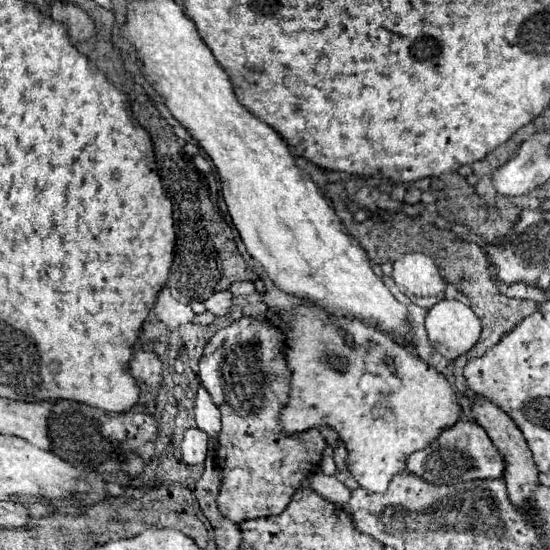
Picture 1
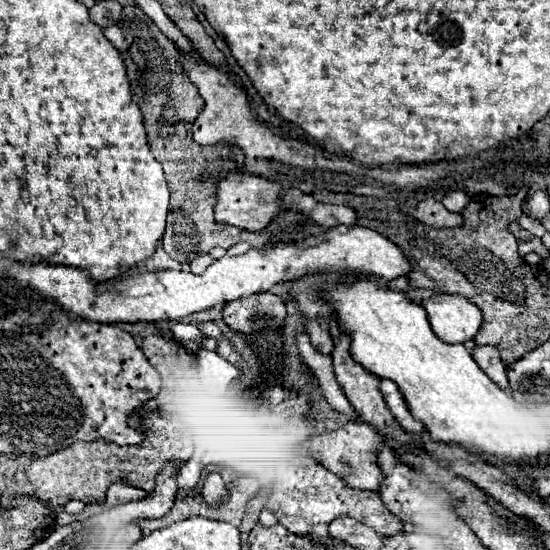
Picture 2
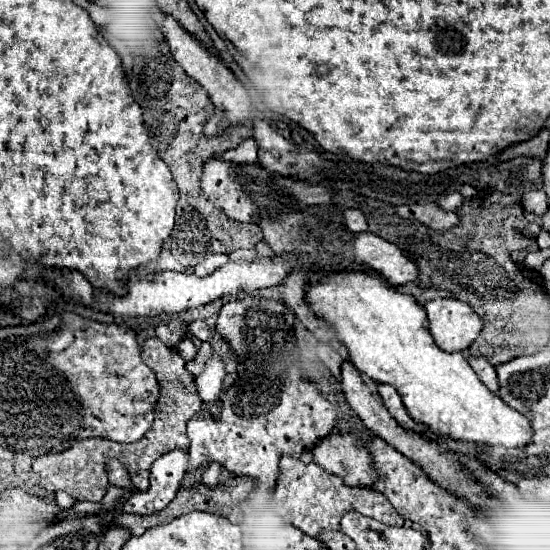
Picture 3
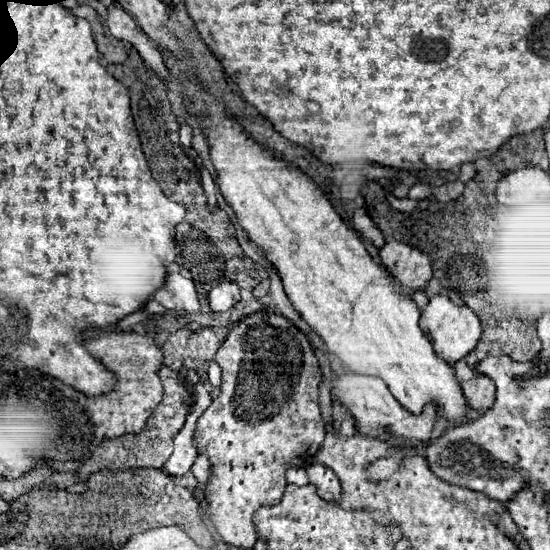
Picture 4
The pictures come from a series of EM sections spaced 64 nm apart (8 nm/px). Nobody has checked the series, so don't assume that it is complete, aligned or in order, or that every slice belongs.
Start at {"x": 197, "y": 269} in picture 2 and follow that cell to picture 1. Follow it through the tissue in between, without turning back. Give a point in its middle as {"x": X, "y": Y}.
{"x": 220, "y": 305}

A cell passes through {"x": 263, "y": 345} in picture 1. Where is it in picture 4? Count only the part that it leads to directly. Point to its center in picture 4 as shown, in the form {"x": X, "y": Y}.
{"x": 266, "y": 419}

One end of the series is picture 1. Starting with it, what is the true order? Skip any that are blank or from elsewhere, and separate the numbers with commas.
1, 4, 3, 2

